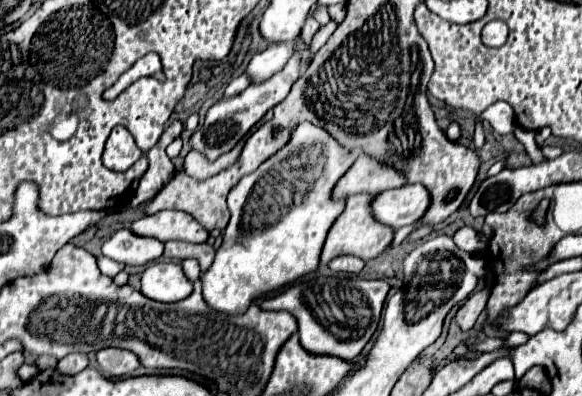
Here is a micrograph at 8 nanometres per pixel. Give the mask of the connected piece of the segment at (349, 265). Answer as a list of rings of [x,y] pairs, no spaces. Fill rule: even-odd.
[[[339,256],[329,262],[329,268],[333,272],[347,272],[347,274],[359,274],[363,270],[363,260],[357,256]]]

